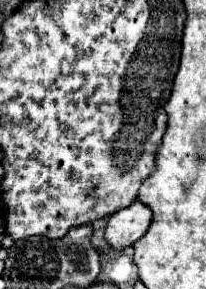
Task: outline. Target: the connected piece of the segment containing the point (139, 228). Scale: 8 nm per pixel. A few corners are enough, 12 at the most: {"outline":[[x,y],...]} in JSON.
{"outline":[[134,201],[108,219],[104,239],[124,251],[144,237],[150,209]]}

